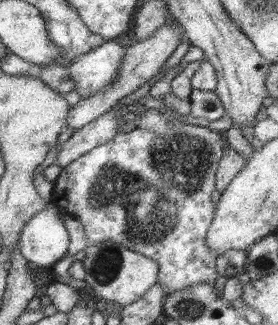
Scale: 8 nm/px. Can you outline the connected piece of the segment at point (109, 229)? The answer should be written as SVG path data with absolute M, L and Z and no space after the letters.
M166 106L164 112L146 109L143 114L139 114L137 129L118 131L110 142L61 168L60 175L53 182L50 201L61 212L74 216L83 224L89 246L112 241L156 262L160 268L158 283L166 294L204 283L212 285L217 293L214 287L220 277L216 270L217 255L206 246L205 238L215 215L215 206L210 196L217 190L215 174L225 147L228 146L226 136L208 127L175 120L173 116L176 116L176 111Z

